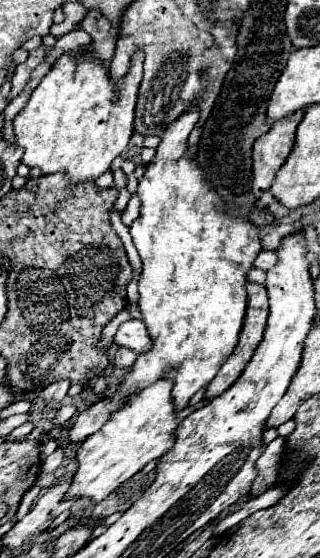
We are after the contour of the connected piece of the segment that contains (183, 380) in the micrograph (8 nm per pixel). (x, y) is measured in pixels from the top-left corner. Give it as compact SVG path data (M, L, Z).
M192 105L190 111L184 111L176 121L172 121L172 125L168 125L168 129L164 129L160 145L156 147L156 155L146 165L146 173L140 179L136 191L142 205L138 219L130 225L130 235L144 265L142 277L138 281L140 311L150 331L154 347L148 353L138 355L136 363L132 365L132 371L124 375L124 383L112 397L100 399L96 405L74 417L76 423L68 429L68 437L72 443L78 443L96 433L110 419L112 411L116 411L132 393L144 389L146 385L158 381L160 377L174 381L172 389L174 405L176 409L184 409L190 397L216 377L222 363L232 355L234 347L238 345L238 335L248 305L248 295L244 285L246 285L246 275L256 255L262 249L260 233L250 219L234 217L228 213L226 203L206 181L200 163L190 155L188 135L196 125L198 117L200 117L198 107Z

